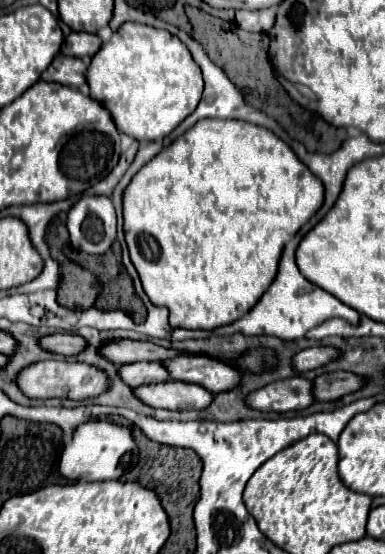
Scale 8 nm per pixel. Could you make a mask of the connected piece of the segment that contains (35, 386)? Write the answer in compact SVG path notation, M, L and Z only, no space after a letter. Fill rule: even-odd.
M44 360L24 368L18 376L18 386L28 398L70 398L70 400L88 400L108 390L108 376L104 370L82 364L82 362L64 362L64 360Z

